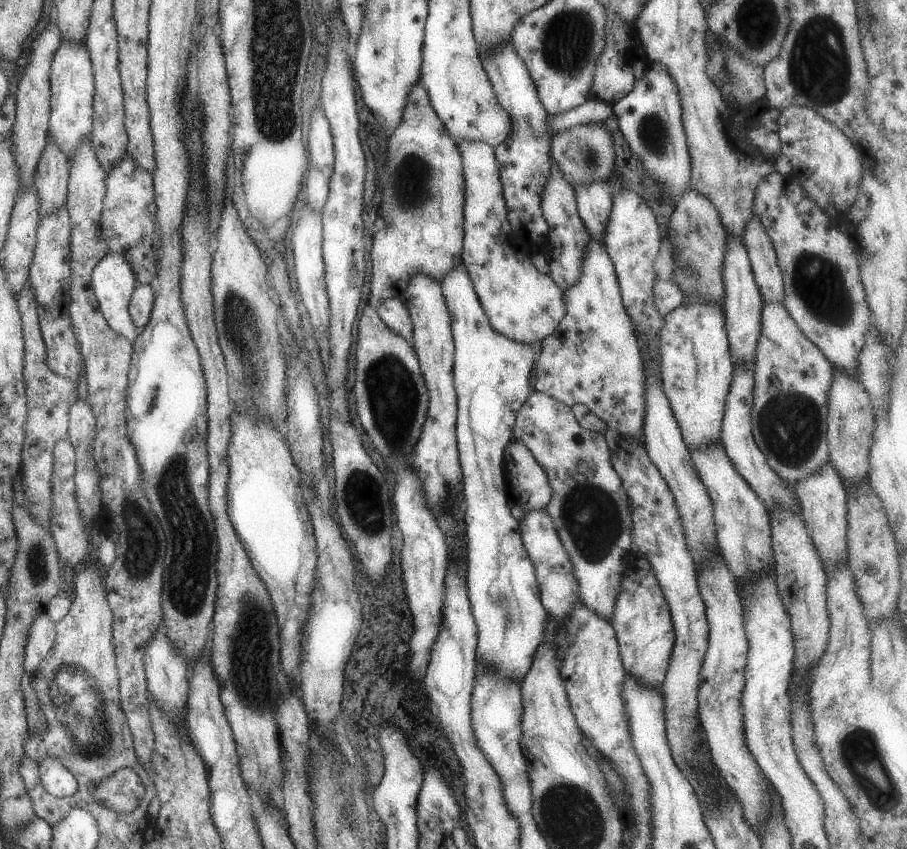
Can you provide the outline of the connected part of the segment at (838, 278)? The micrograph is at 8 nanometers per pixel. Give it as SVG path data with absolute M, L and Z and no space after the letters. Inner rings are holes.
M776 171L771 172L768 176L765 176L756 187L756 190L754 191L754 198L752 201L752 212L753 215L760 221L760 224L763 226L765 234L767 234L767 237L770 239L770 242L773 246L773 251L776 253L776 264L778 267L778 270L780 271L781 277L782 277L782 288L783 288L783 299L782 299L782 306L785 308L785 311L788 313L788 316L797 324L798 330L801 330L801 333L825 356L825 359L830 363L831 366L837 368L839 371L843 371L844 373L847 373L848 375L851 375L853 378L854 376L854 369L856 366L855 358L857 357L857 354L861 351L861 348L863 347L864 339L863 334L866 332L867 326L869 326L870 322L870 311L868 310L868 305L866 304L865 294L858 276L858 267L856 264L854 249L852 248L851 242L848 240L848 236L843 234L843 232L839 232L837 228L831 223L831 218L827 217L824 212L821 210L821 207L817 205L811 198L809 198L808 194L803 192L802 189L797 188L794 183L795 178L792 175L789 176L782 176L781 174L778 174Z

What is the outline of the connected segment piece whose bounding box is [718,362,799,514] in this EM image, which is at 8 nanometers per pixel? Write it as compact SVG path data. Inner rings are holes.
M735 365L732 367L729 387L724 399L724 412L722 415L720 425L720 444L723 446L725 455L729 458L729 461L733 464L735 471L741 476L741 479L745 480L749 487L757 494L757 497L762 501L765 508L765 514L768 514L768 510L771 505L785 505L794 511L799 513L799 506L795 494L793 485L789 486L787 482L783 482L781 478L767 465L766 459L759 451L759 448L755 445L752 436L751 425L751 408L752 408L752 393L754 388L753 372L747 365Z

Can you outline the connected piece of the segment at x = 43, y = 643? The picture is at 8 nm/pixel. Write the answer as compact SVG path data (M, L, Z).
M45 613L35 616L31 626L27 628L29 630L29 638L27 638L25 648L23 648L24 674L31 676L41 659L45 658L45 654L49 652L49 648L53 644L55 628L55 623Z

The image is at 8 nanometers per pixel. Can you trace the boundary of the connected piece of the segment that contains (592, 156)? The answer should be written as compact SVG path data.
M589 122L589 124L579 124L571 126L567 130L559 130L550 140L550 158L560 168L564 178L571 186L592 181L605 181L611 176L615 160L613 137L602 125L602 122Z

